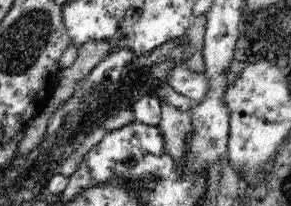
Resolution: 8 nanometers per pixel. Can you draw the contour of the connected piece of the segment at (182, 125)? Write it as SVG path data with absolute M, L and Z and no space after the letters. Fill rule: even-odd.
M158 97L160 101L161 121L159 129L163 134L165 142L165 152L169 158L172 158L177 166L184 166L184 138L190 132L190 114L188 111L178 110L163 98Z

